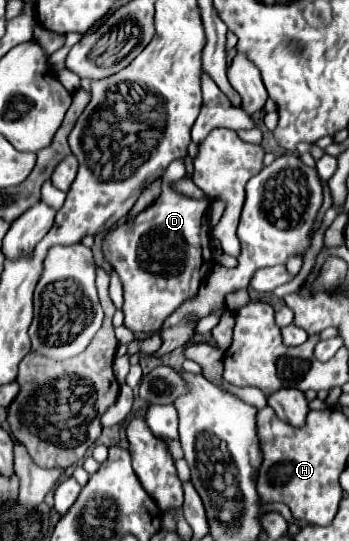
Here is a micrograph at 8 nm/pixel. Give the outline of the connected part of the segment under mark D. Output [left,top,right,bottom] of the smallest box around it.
[104,181,212,333]

